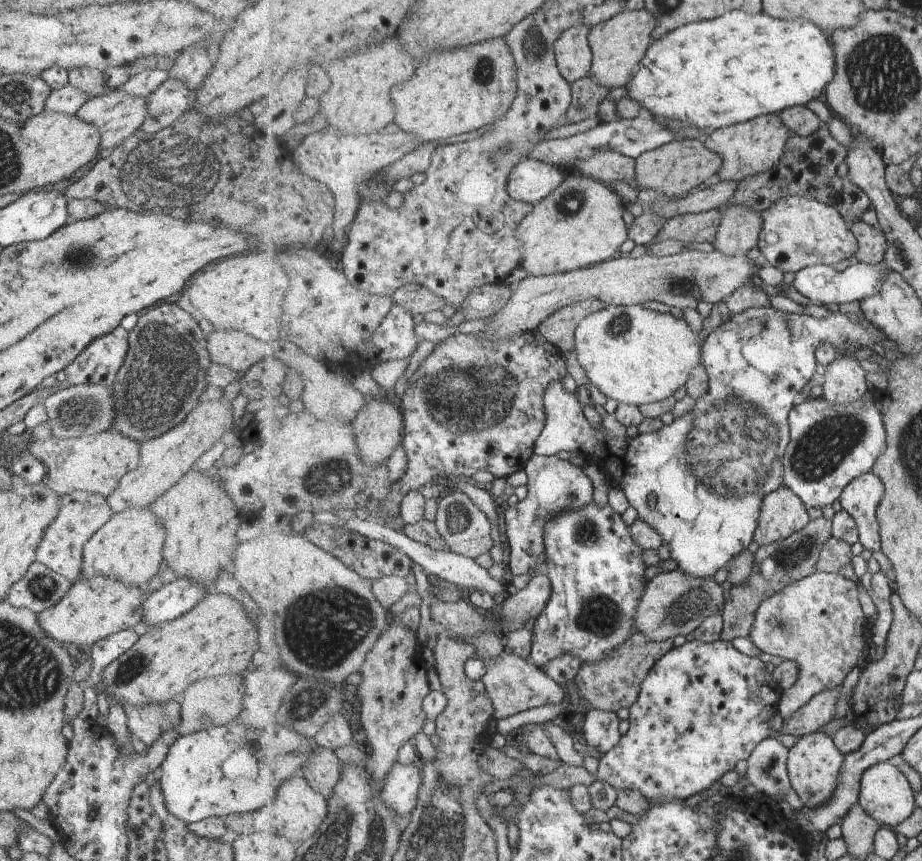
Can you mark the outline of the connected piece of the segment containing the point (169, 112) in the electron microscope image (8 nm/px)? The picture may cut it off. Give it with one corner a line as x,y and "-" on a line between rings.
169,77
147,96
148,114
139,130
155,134
179,118
187,108
188,86
178,78

